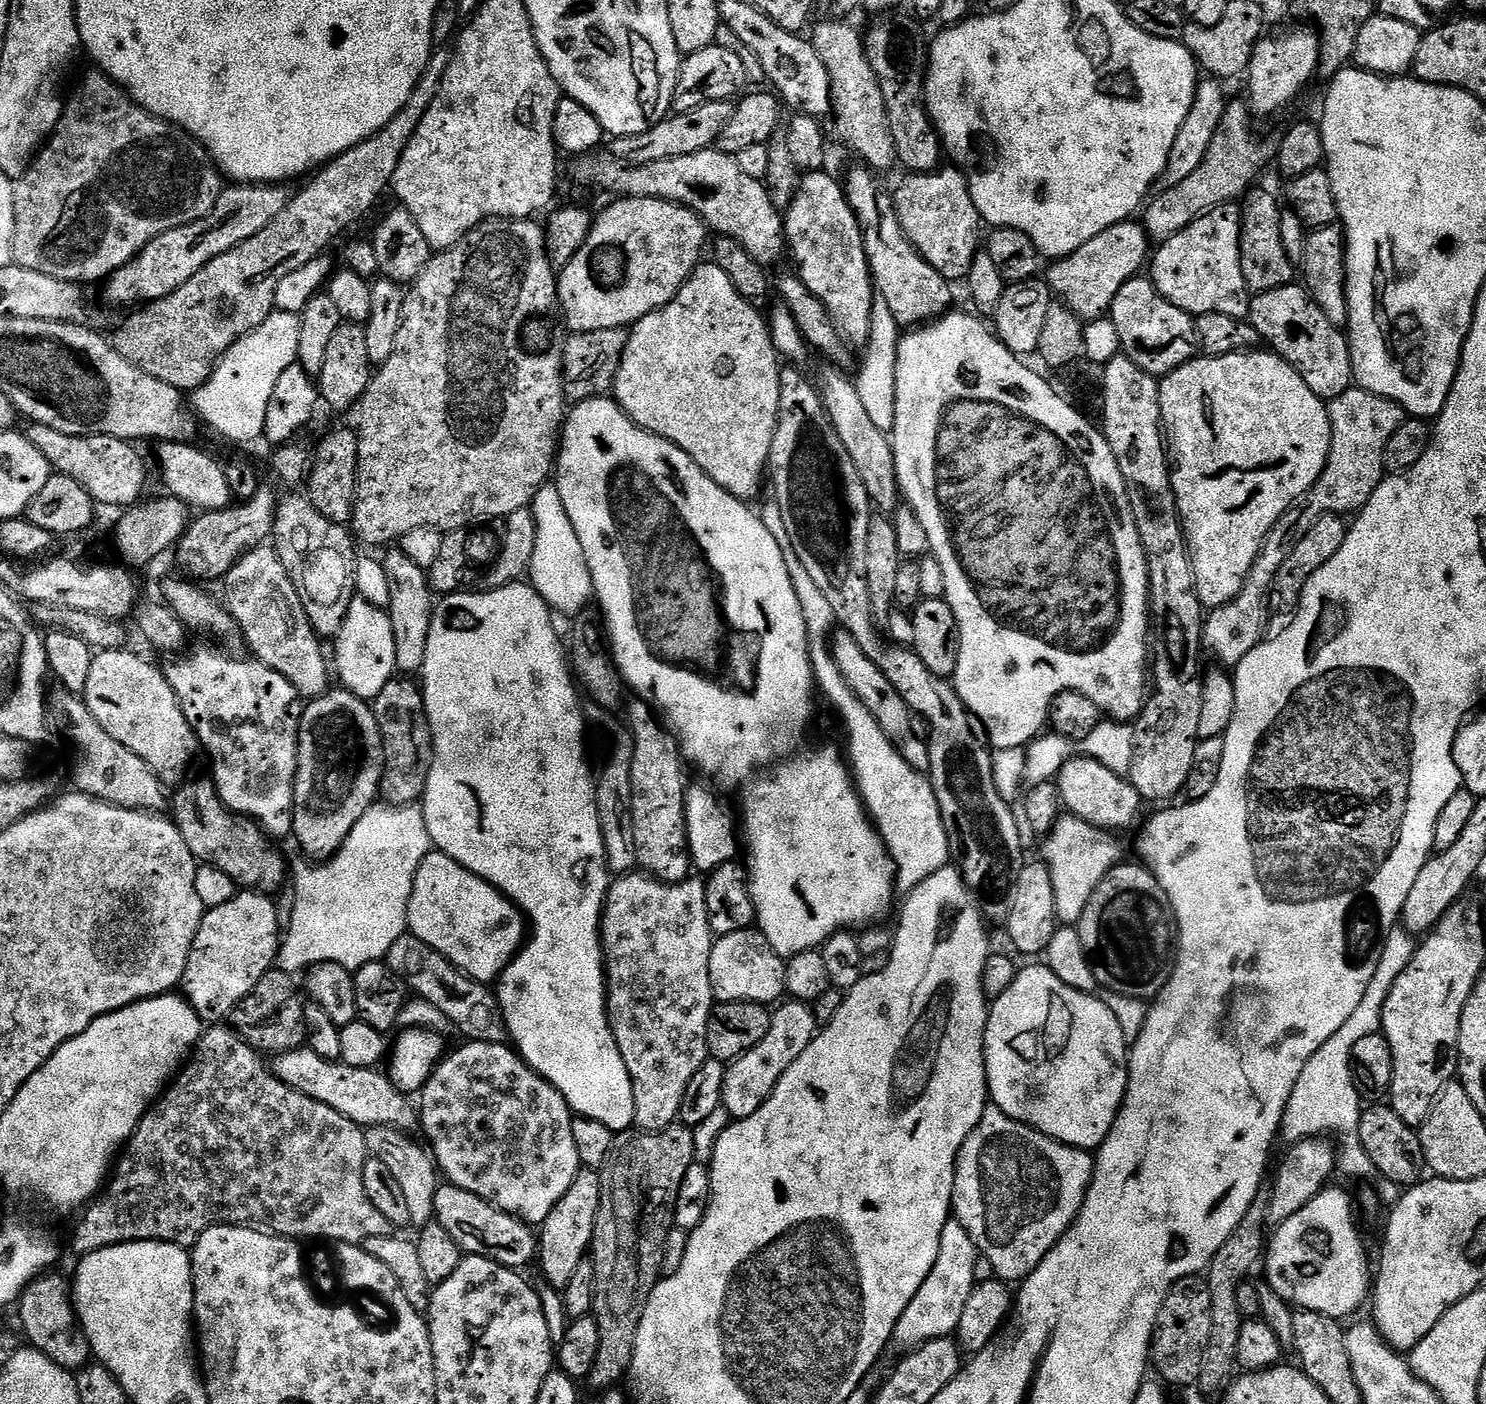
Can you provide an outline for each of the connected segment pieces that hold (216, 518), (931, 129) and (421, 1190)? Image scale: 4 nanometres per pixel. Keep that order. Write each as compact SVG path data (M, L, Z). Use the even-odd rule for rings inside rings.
M289 442L279 445L272 456L272 469L268 476L272 484L261 483L259 490L246 502L237 503L224 509L213 511L201 511L196 520L193 519L184 531L174 549L176 560L189 572L189 577L197 581L216 580L219 581L227 574L252 548L267 545L272 539L272 527L276 521L276 506L280 502L280 490L296 490L305 483L310 471L310 452L300 445L300 442Z
M880 14L869 26L868 32L863 33L866 58L870 58L870 66L874 66L874 74L882 86L882 98L886 98L886 114L890 122L890 130L894 134L896 143L896 158L901 165L908 167L909 173L931 172L942 164L942 145L940 135L928 116L928 109L924 107L924 72L928 67L929 41L924 40L924 32L908 16L896 16L900 14Z
M376 1126L364 1129L364 1141L368 1147L368 1155L373 1160L383 1162L394 1174L394 1179L399 1182L406 1197L406 1206L410 1213L410 1225L419 1230L428 1225L435 1217L434 1194L440 1189L442 1183L441 1173L436 1167L432 1153L423 1143L415 1144L409 1133L400 1131L399 1128Z

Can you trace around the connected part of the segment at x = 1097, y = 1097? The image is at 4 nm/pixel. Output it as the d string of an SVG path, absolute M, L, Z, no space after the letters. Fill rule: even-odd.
M1032 962L1029 968L1021 967L1017 971L1010 990L1006 990L1000 996L991 1001L988 1013L988 1025L984 1035L984 1061L986 1062L986 1074L988 1075L988 1094L991 1103L1000 1108L1007 1116L1030 1126L1035 1132L1046 1134L1063 1144L1069 1144L1071 1148L1085 1150L1099 1149L1100 1144L1110 1134L1110 1130L1116 1121L1118 1110L1124 1101L1124 1095L1128 1089L1128 1062L1130 1059L1130 1042L1122 1034L1122 1026L1118 1026L1118 1018L1102 1002L1099 995L1076 990L1072 986L1062 982L1054 970L1044 962Z

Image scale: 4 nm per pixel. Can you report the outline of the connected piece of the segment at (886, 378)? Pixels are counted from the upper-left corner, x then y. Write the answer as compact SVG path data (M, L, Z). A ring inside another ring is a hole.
M874 294L871 306L870 338L862 352L862 368L855 379L856 393L865 404L866 414L874 426L886 433L891 433L897 406L897 356L902 335L901 325L894 318L890 306L882 295Z

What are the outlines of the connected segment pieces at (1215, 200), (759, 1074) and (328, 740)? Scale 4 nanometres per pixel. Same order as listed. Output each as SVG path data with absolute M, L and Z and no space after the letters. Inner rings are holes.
M1233 99L1226 106L1222 122L1218 122L1218 130L1210 141L1210 150L1206 150L1206 158L1202 158L1198 170L1194 170L1194 174L1189 174L1183 182L1178 182L1178 186L1163 189L1159 193L1161 196L1153 195L1147 201L1142 212L1142 223L1153 245L1164 244L1174 234L1186 230L1186 226L1190 226L1190 222L1194 222L1202 213L1239 201L1249 191L1253 183L1251 180L1267 164L1273 163L1277 145L1273 141L1271 144L1268 140L1256 137L1252 129L1254 117L1249 105L1243 99L1240 100Z
M799 1002L787 1003L781 1003L772 1012L770 1030L766 1030L766 1038L762 1038L762 1042L758 1042L754 1050L742 1054L724 1069L722 1107L733 1121L750 1118L754 1110L763 1106L766 1098L770 1098L774 1086L778 1086L778 1078L782 1078L782 1074L786 1074L786 1070L790 1070L790 1066L798 1062L798 1054L802 1054L802 1050L810 1046L817 1034L818 1025L811 1007Z
M329 690L323 696L309 699L304 704L304 713L300 715L300 733L296 739L298 742L298 754L296 755L296 773L294 774L294 784L292 786L294 792L294 798L292 799L292 836L294 841L296 840L297 846L305 852L301 853L316 862L331 860L339 848L344 845L344 839L348 837L350 830L354 830L354 826L366 815L368 809L377 803L380 796L380 779L384 773L384 735L380 733L378 718L374 714L371 703L361 697L356 697L350 691L339 691Z

